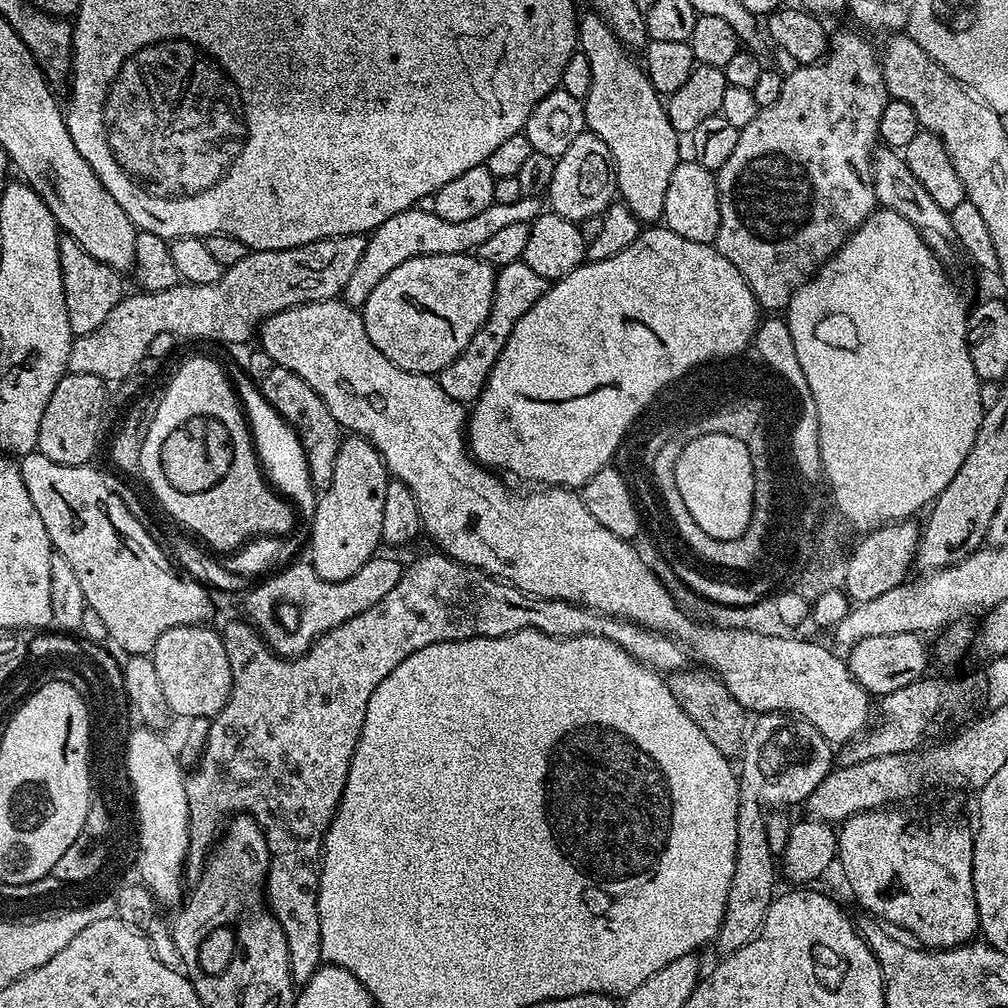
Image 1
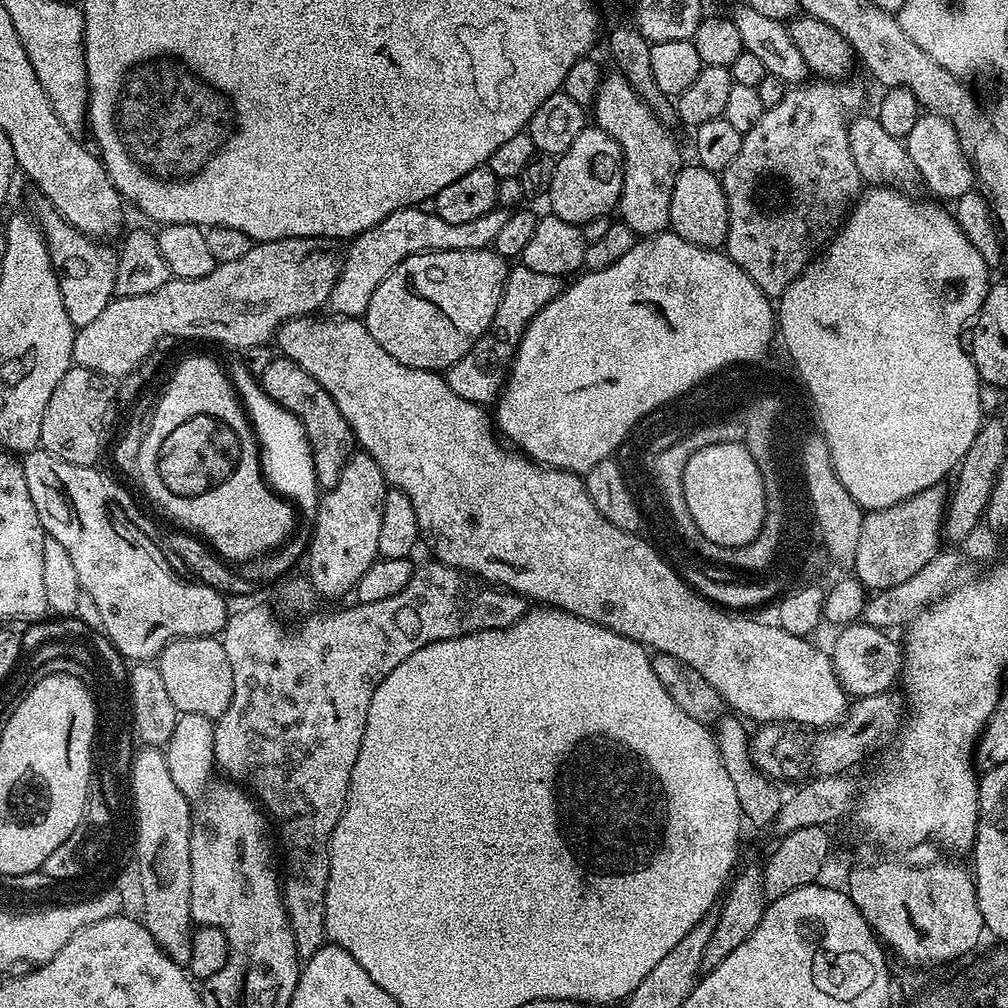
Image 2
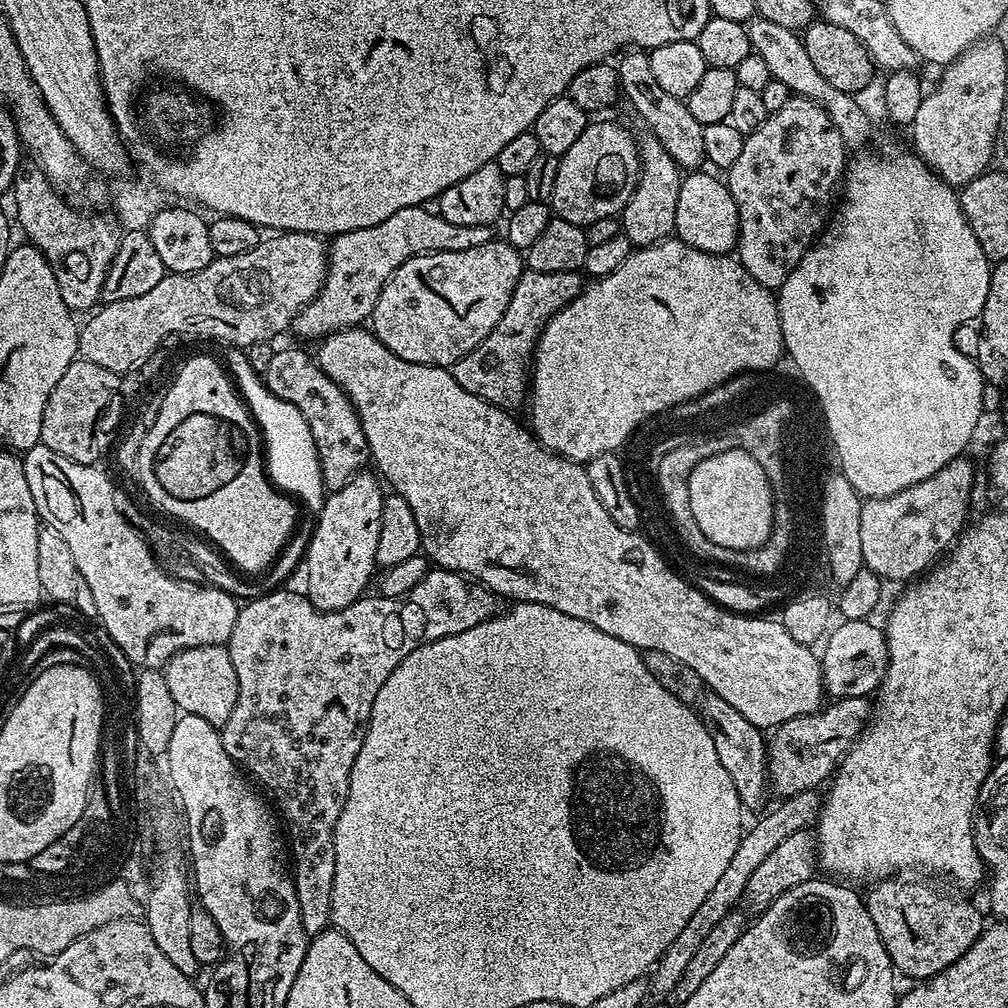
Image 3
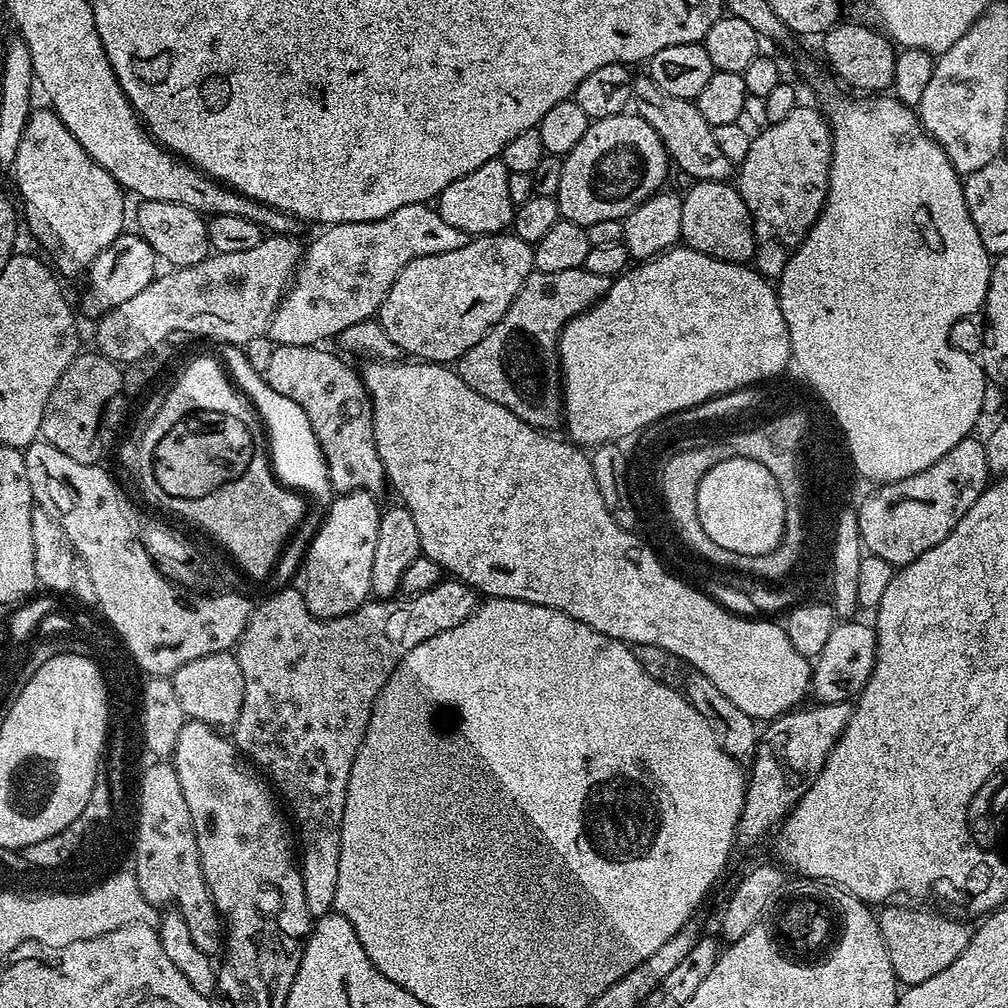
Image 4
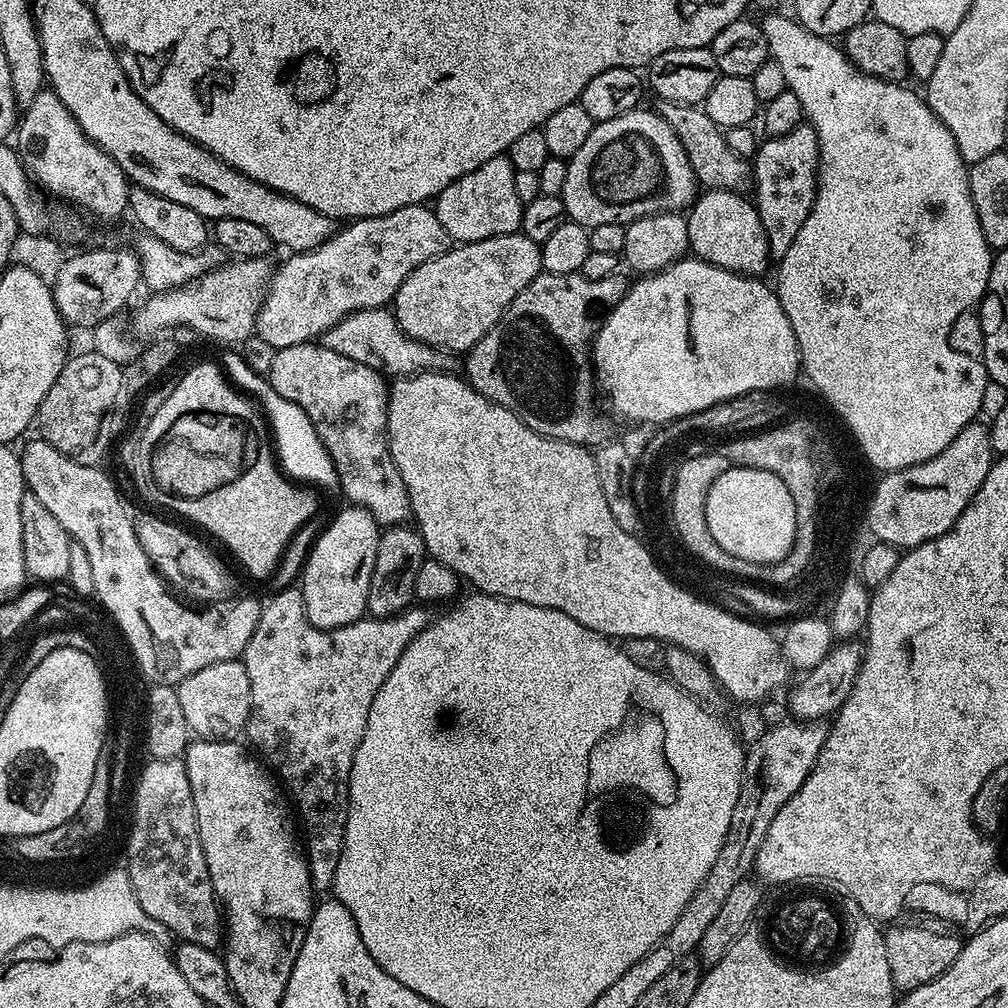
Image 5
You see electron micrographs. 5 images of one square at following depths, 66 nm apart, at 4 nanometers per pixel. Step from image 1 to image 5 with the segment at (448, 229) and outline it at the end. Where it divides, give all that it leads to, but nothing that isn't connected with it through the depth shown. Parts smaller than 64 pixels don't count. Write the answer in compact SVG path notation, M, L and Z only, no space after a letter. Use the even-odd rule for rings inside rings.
M424 204L402 206L402 210L394 210L385 216L365 216L345 223L341 230L333 231L332 237L322 242L309 252L293 252L273 271L268 281L264 299L260 301L260 313L256 315L256 332L262 342L270 342L272 348L298 346L323 337L330 326L334 326L342 318L367 308L382 308L391 305L396 299L396 291L406 282L406 278L422 262L430 262L430 258L438 258L453 247L454 242L442 230L442 222L438 222L435 211Z

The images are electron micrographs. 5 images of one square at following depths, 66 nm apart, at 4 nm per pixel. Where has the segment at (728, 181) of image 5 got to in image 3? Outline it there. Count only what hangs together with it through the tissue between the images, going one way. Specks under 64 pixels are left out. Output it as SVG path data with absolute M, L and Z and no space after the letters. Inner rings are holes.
M628 50L620 58L620 61L615 61L614 67L620 79L623 99L626 98L632 103L633 110L644 119L644 124L648 127L645 129L656 136L662 146L666 146L666 154L670 154L670 158L674 158L674 162L680 165L681 169L699 169L706 160L702 146L704 125L698 122L698 118L694 118L694 114L690 114L687 103L681 97L666 94L666 90L658 86L654 74L650 74L647 51Z

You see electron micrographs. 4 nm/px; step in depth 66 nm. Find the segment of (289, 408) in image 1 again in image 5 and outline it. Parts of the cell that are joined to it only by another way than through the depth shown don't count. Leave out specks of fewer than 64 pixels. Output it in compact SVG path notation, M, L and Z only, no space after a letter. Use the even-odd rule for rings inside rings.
M309 342L277 348L267 380L278 394L294 402L295 406L300 406L309 416L326 454L333 460L340 483L339 491L348 499L345 501L349 505L365 508L381 526L403 524L411 517L412 507L406 494L406 482L402 482L402 474L398 474L398 466L394 466L388 449L389 385L384 384L385 377L381 373L362 362L354 362L354 358L334 354L334 350L325 348L323 343Z

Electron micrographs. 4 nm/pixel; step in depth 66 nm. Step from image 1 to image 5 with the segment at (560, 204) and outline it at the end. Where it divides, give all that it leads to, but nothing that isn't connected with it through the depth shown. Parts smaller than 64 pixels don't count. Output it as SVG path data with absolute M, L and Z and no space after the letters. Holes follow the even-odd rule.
M637 106L618 118L593 123L590 138L582 142L578 154L574 154L568 161L562 199L567 219L590 229L606 222L618 222L627 226L638 218L646 218L659 212L683 213L697 195L696 175L674 130L670 130L659 111L647 112L644 106Z

